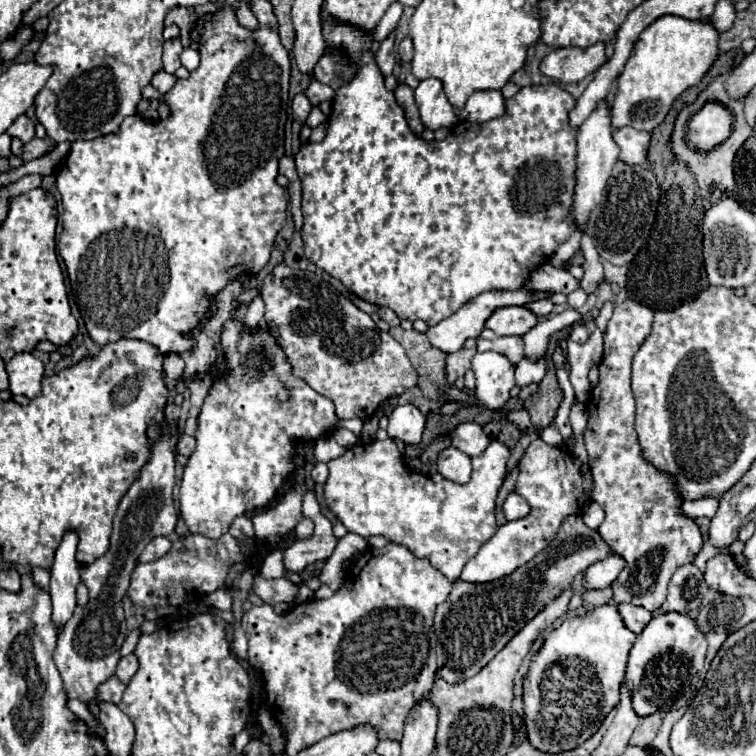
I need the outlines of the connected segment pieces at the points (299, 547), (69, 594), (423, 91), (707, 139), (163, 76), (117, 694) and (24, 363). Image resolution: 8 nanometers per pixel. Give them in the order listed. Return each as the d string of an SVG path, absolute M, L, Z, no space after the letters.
M312 490L304 492L304 504L302 514L314 522L314 536L308 540L296 540L290 548L284 552L284 566L290 574L302 572L308 564L316 560L330 558L336 546L336 536L332 534L332 522L322 514L320 504Z
M68 530L56 548L54 564L50 568L50 596L54 606L52 620L58 626L64 626L76 608L76 586L80 584L80 564L76 560L76 546L78 534L76 530Z
M436 78L422 80L418 88L414 90L416 106L420 110L420 118L426 128L438 130L438 128L450 128L452 124L458 122L452 104L448 102L442 82Z
M706 102L690 120L686 130L688 146L698 152L710 152L732 134L734 116L720 102Z
M160 70L160 72L156 72L156 76L152 76L152 82L150 82L150 84L152 84L160 94L164 94L164 92L168 92L168 90L174 86L174 82L176 82L176 78L174 78L172 74Z
M112 676L112 678L108 678L104 684L98 686L98 700L106 700L106 702L118 704L118 702L122 700L124 688L126 688L126 686L124 686L116 676Z
M30 352L16 354L6 364L10 376L10 392L36 398L40 394L40 382L44 376L44 364Z

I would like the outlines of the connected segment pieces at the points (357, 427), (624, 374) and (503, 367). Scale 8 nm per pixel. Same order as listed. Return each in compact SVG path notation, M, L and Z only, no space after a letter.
M353 418L350 420L341 420L334 426L334 428L331 428L328 430L328 432L325 432L324 435L331 434L334 430L344 427L355 433L355 435L361 439L361 432L363 428L364 422L360 418Z
M630 298L614 308L612 320L608 322L608 330L604 332L604 356L602 356L602 362L598 364L600 382L596 388L592 388L592 396L590 396L592 408L588 410L590 418L588 418L588 428L584 432L584 444L588 450L590 470L594 476L594 488L590 498L596 500L606 512L606 518L600 524L598 532L612 548L612 552L624 558L626 562L620 576L612 582L612 590L614 590L612 600L616 604L630 602L636 606L644 606L650 612L658 610L666 600L668 582L676 572L676 568L690 564L700 552L704 542L698 524L692 518L682 514L682 500L680 500L680 494L676 492L676 480L672 480L672 476L668 476L666 472L660 472L654 464L644 460L644 454L634 430L634 396L630 390L630 366L640 344L644 344L646 336L652 332L652 318L654 318L654 312L648 306L642 306Z
M482 352L472 358L472 370L476 374L476 396L482 406L490 410L502 408L510 398L510 388L514 386L514 370L516 366L500 352Z

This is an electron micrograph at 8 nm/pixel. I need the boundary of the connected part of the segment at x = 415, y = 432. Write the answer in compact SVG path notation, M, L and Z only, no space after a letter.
M414 404L396 406L388 420L390 420L390 424L388 424L390 438L400 438L404 444L418 444L420 442L426 418Z

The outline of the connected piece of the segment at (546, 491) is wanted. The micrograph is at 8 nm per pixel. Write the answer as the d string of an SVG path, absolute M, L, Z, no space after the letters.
M536 438L520 460L516 492L528 500L530 514L500 526L498 532L464 566L460 580L492 582L496 578L512 574L516 568L532 560L540 550L544 550L550 540L556 538L560 522L566 516L582 512L582 508L588 502L588 496L584 496L584 490L582 490L582 472L576 468L572 454L556 446L548 446L542 438Z

